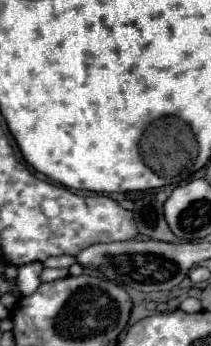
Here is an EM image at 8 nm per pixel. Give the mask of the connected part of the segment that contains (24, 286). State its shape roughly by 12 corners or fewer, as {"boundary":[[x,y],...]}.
{"boundary":[[42,264],[18,268],[16,284],[24,296],[40,286]]}

